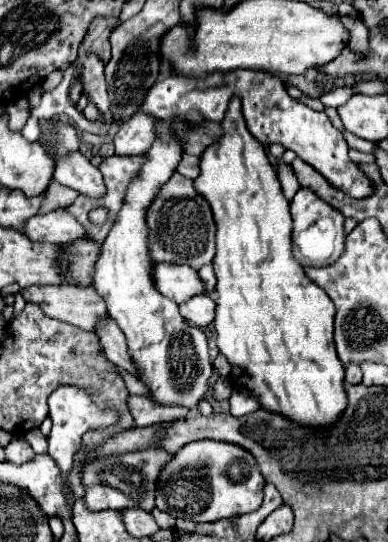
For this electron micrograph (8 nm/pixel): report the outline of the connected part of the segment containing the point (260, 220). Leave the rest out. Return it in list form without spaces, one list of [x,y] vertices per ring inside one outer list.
[[[231,99],[229,109],[225,113],[223,119],[223,137],[219,141],[215,141],[207,153],[203,153],[201,157],[201,175],[195,179],[195,189],[211,203],[213,215],[215,215],[215,223],[217,223],[217,253],[213,259],[215,265],[215,273],[217,273],[217,317],[215,317],[215,331],[217,331],[217,347],[219,353],[223,353],[227,357],[227,361],[231,363],[231,381],[233,385],[243,385],[245,389],[251,389],[257,395],[259,407],[265,411],[273,411],[283,415],[289,421],[295,421],[303,427],[311,427],[311,429],[329,429],[331,425],[335,425],[335,421],[341,417],[341,413],[347,409],[347,393],[345,393],[345,367],[337,357],[335,351],[335,343],[333,343],[333,317],[335,317],[335,305],[331,303],[331,299],[327,299],[327,293],[317,285],[311,283],[311,279],[307,279],[303,267],[299,267],[299,263],[295,263],[293,255],[291,255],[291,215],[289,215],[289,203],[285,199],[285,195],[281,193],[281,185],[279,179],[275,175],[275,169],[271,167],[263,145],[251,137],[251,133],[245,127],[243,115],[241,115],[241,103],[239,99]]]

